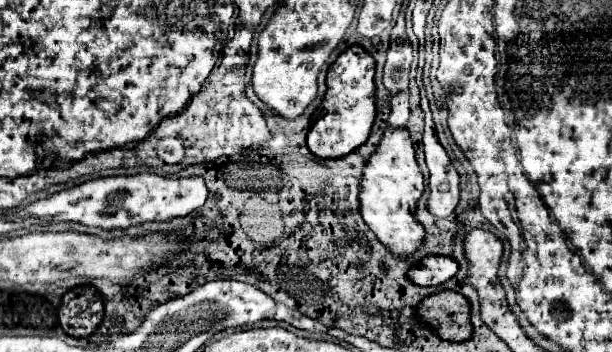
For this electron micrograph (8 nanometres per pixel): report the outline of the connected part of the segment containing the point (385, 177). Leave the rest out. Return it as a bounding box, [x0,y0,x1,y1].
[360,127,424,257]

